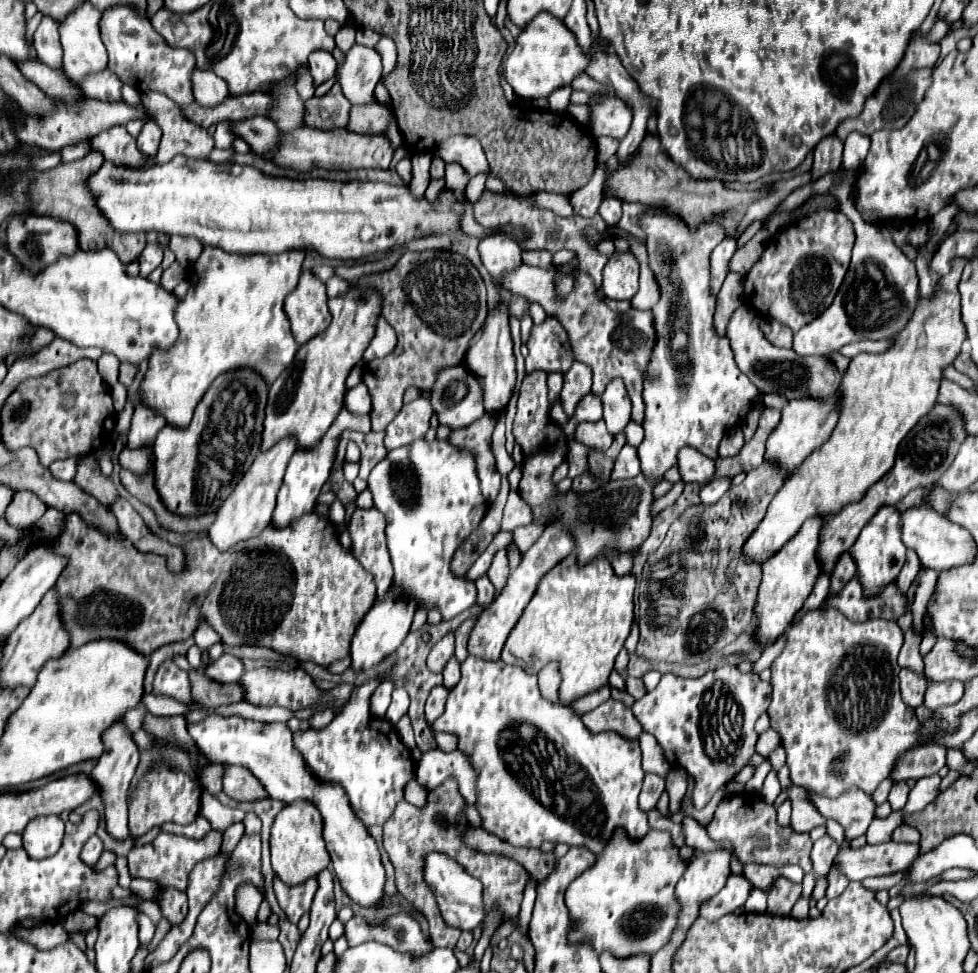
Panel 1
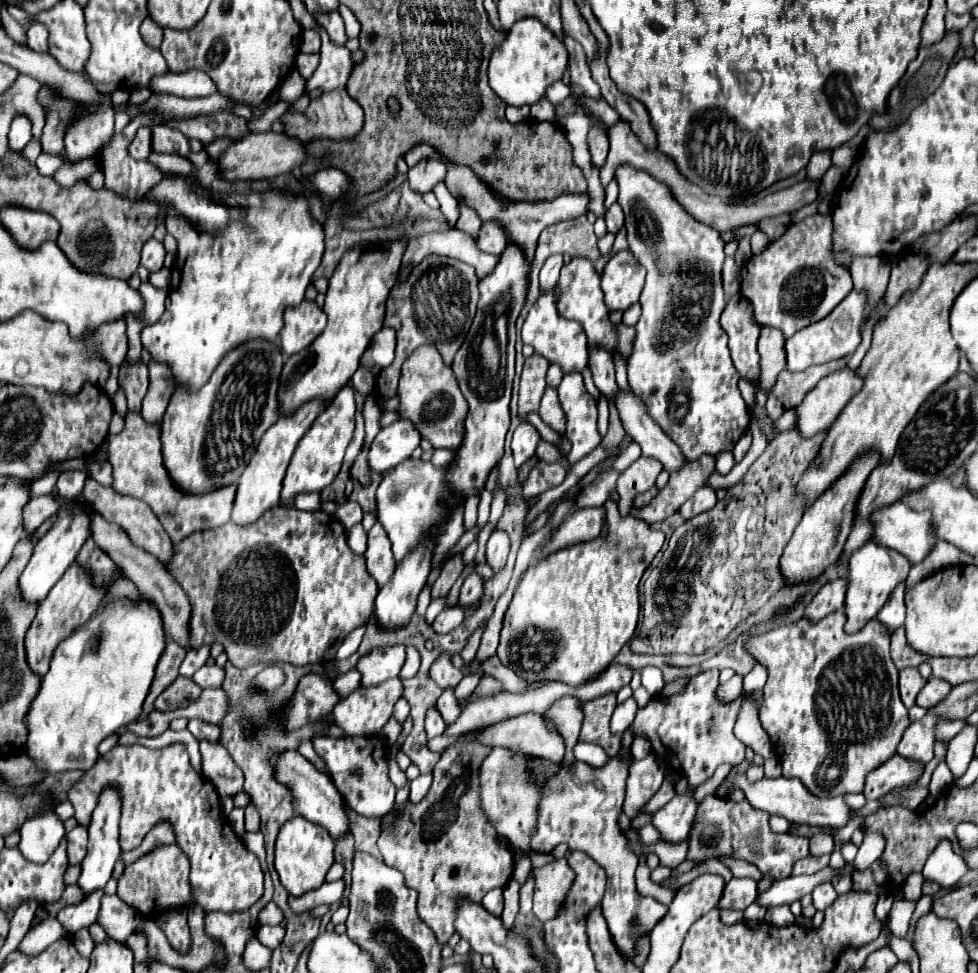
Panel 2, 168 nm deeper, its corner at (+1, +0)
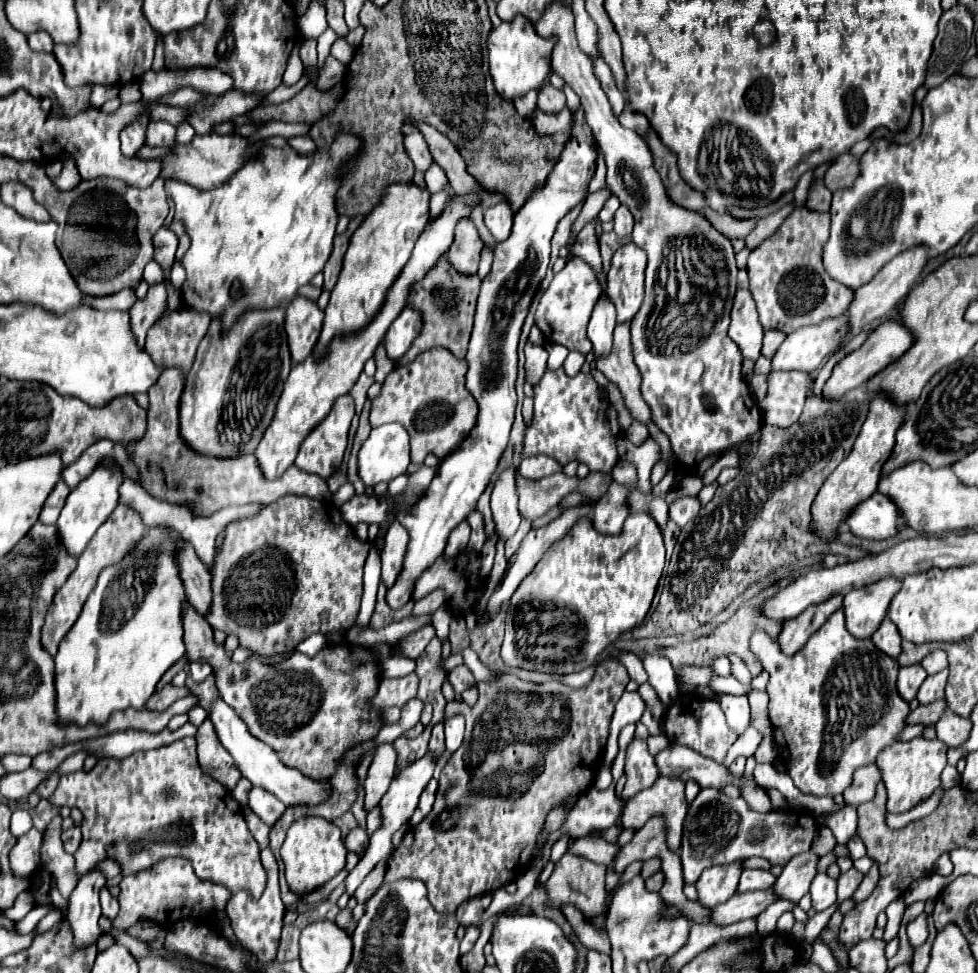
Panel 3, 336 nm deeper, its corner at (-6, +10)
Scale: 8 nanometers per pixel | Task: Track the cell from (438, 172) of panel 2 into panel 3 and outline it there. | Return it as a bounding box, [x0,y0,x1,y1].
[405,132,433,172]

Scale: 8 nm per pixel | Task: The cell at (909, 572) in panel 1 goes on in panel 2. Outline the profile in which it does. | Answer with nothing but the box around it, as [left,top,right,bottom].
[876,584,906,634]

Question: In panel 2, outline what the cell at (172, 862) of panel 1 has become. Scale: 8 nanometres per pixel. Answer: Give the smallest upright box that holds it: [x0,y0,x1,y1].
[118,846,192,918]

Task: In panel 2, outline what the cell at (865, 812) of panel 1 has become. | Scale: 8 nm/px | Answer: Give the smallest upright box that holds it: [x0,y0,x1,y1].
[714,772,850,828]

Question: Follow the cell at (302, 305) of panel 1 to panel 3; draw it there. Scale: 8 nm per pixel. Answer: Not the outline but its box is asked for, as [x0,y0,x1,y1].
[285,296,325,362]

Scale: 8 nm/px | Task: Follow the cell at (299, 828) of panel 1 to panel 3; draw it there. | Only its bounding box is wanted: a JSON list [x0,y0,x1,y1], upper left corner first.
[281,816,347,894]

